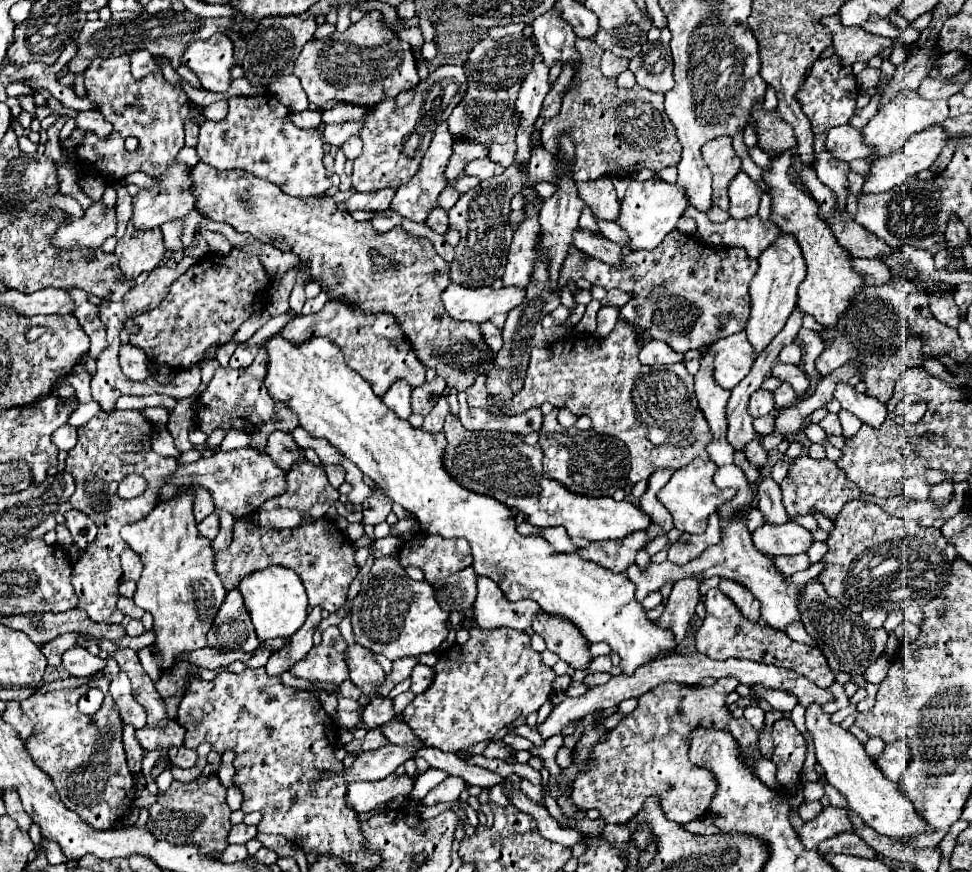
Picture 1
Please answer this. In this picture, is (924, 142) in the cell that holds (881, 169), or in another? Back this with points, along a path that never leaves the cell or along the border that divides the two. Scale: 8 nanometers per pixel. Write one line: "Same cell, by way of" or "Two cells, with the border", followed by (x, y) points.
Same cell, by way of (896, 163)

